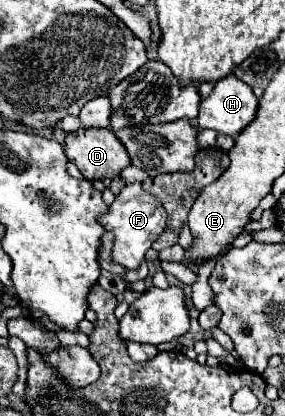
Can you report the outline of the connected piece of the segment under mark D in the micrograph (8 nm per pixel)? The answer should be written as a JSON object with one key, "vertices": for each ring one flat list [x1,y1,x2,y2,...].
{"vertices":[[79,128,65,136,65,156,85,178,115,178,127,168,129,156,109,128]]}

